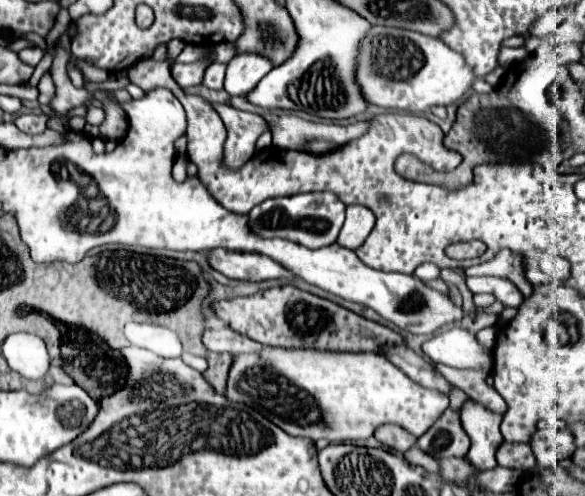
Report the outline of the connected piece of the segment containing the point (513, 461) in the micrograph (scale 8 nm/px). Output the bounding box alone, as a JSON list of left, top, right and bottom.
[496,443,536,471]

